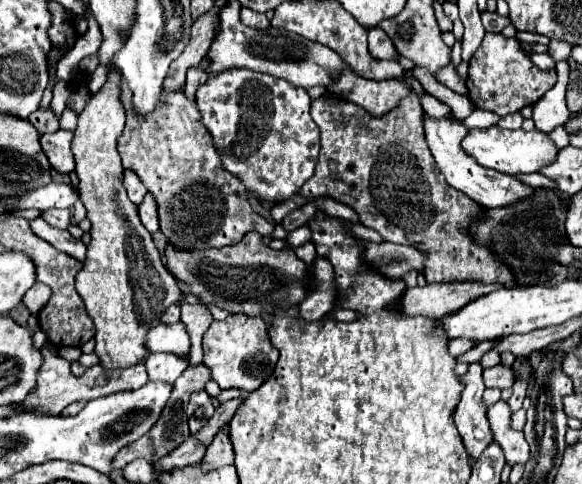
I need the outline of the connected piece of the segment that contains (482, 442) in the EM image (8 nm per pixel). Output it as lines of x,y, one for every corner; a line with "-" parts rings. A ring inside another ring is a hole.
471,363
467,375
461,377
463,383
463,395
459,401
459,407
455,411
455,427
459,435
463,437
465,449
473,461
481,457
481,453
487,449
491,443
491,429
487,423
485,415
485,405
483,405
483,391
485,383
481,377
483,369
479,363

